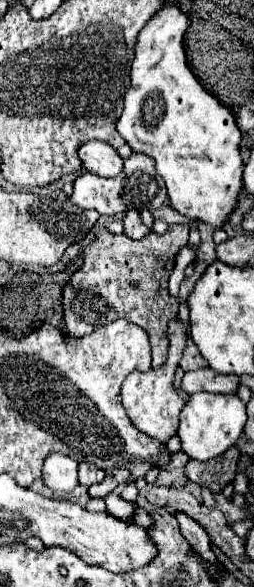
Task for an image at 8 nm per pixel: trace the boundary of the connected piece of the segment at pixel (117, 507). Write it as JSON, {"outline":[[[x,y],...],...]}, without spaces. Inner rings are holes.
{"outline":[[[116,492],[108,494],[104,498],[104,502],[106,502],[106,512],[108,514],[112,514],[114,518],[118,518],[122,522],[132,522],[132,518],[134,518],[134,504],[132,502],[126,502]]]}

